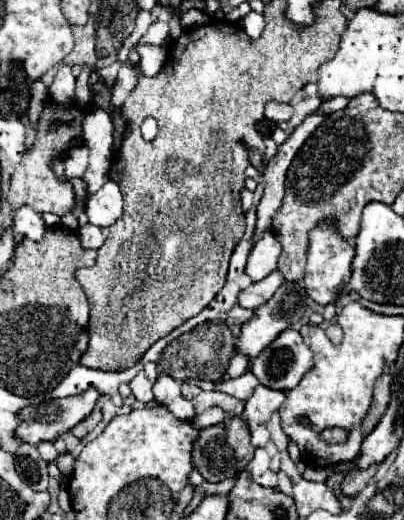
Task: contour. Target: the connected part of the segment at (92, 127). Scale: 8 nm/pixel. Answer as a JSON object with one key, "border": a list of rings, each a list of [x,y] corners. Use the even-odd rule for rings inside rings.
{"border":[[[100,108],[86,114],[84,140],[90,148],[90,164],[82,180],[88,184],[88,194],[94,194],[108,180],[108,170],[112,164],[114,124],[108,112]]]}

